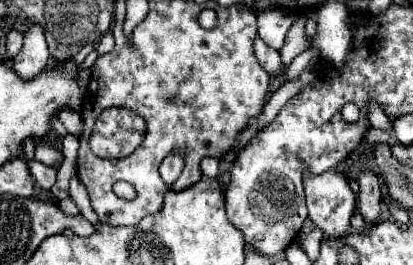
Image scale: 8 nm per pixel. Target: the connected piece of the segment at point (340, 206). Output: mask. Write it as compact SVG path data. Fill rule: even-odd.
M304 168L304 186L306 186L306 204L308 204L310 220L326 236L342 236L350 228L350 218L356 212L356 198L348 186L348 180L336 170L312 174L310 170Z

